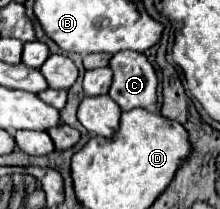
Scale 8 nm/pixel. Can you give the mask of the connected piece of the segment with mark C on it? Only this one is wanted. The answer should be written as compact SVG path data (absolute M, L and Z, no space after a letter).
M122 50L112 56L110 68L114 72L110 98L122 108L154 108L156 106L156 72L144 54Z

